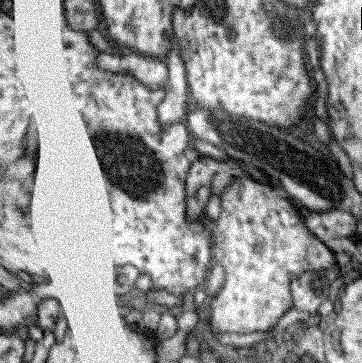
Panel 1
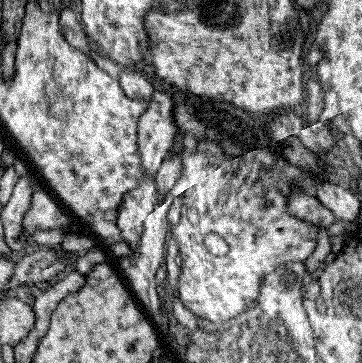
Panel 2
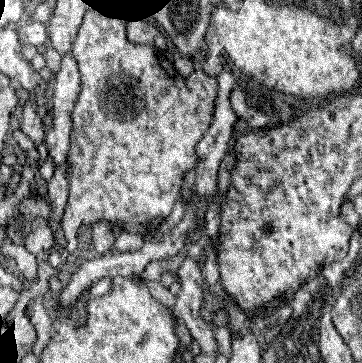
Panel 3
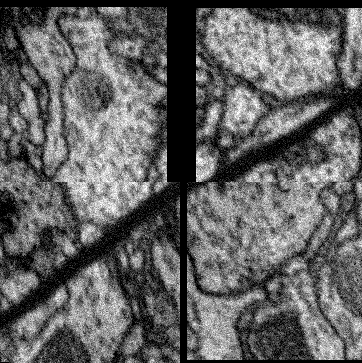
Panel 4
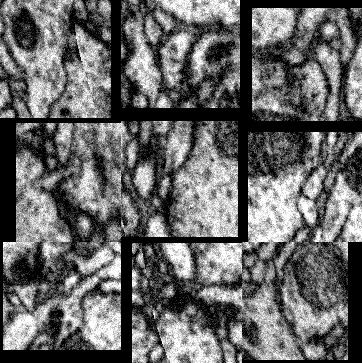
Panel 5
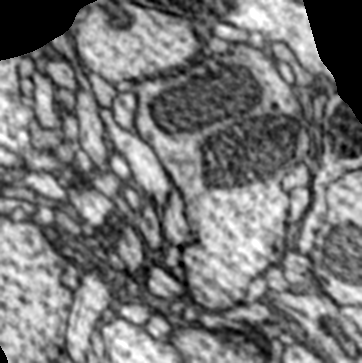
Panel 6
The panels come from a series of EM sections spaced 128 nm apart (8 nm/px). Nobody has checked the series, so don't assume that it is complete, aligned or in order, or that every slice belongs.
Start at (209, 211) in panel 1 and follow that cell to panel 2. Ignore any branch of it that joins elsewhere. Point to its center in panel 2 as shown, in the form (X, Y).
(175, 213)

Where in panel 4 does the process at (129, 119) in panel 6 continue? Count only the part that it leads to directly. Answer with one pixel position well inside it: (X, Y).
(244, 104)

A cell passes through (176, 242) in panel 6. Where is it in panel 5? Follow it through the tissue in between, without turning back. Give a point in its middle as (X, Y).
(179, 141)

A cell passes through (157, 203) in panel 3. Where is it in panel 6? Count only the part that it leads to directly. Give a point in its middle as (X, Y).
(48, 140)

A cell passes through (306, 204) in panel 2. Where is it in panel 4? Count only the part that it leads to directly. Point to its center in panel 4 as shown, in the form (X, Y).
(333, 203)

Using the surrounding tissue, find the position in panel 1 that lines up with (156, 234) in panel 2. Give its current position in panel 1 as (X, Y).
(191, 252)

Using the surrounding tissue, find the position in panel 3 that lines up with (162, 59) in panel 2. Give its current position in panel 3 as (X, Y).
(237, 40)

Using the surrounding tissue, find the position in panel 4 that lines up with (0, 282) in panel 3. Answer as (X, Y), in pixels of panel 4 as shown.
(7, 274)

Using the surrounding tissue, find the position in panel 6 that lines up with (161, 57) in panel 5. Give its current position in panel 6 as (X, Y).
(121, 122)

